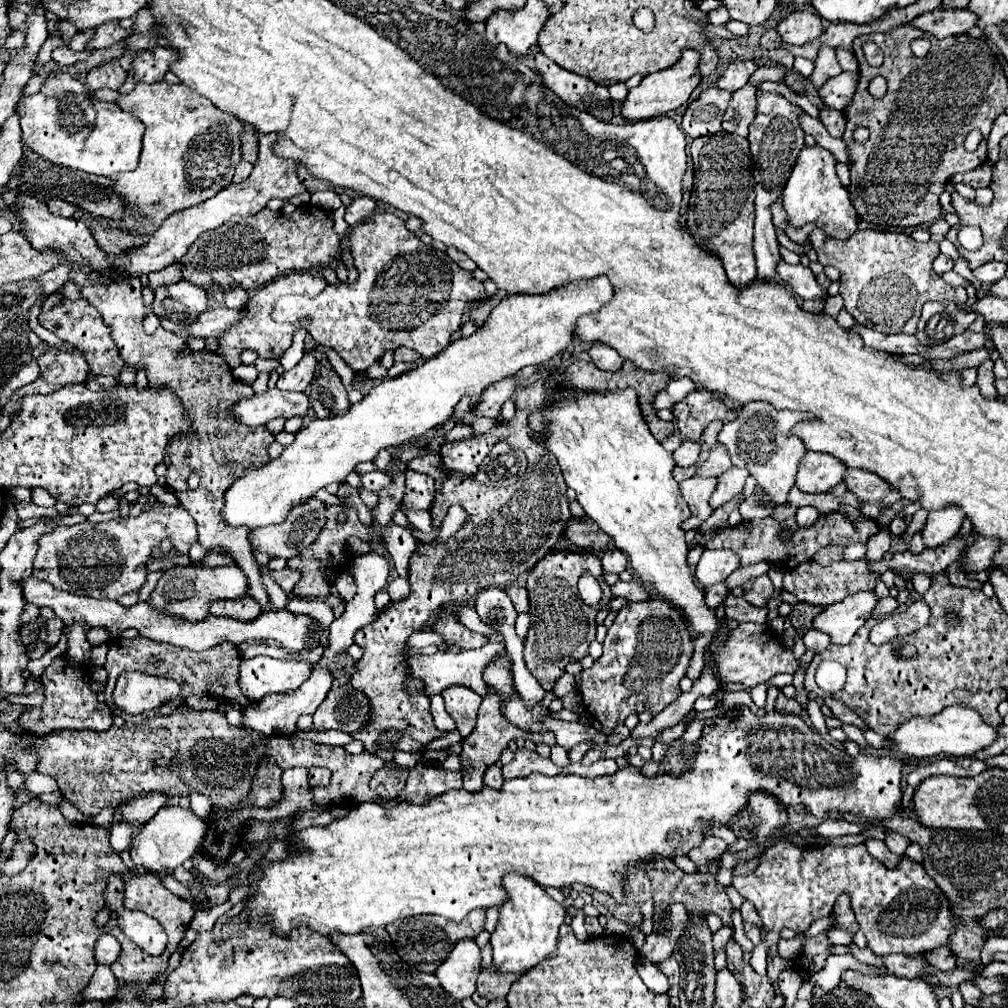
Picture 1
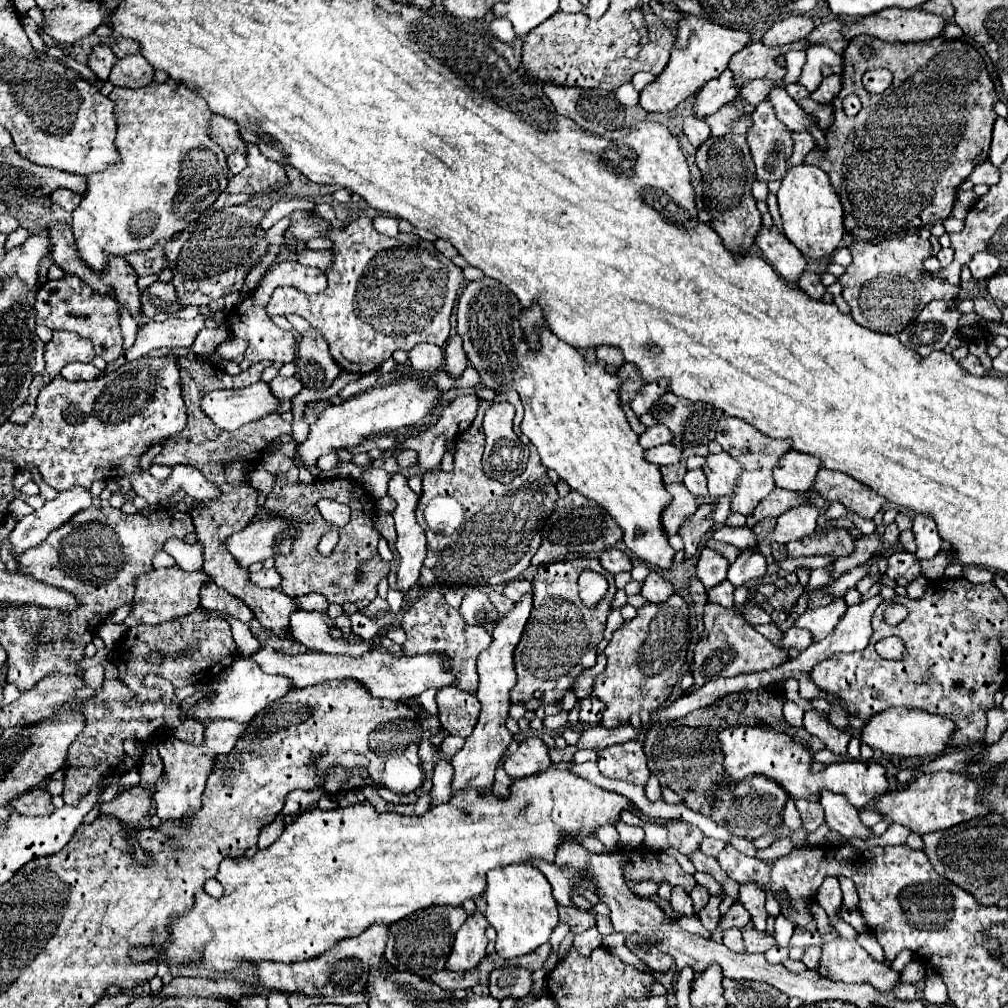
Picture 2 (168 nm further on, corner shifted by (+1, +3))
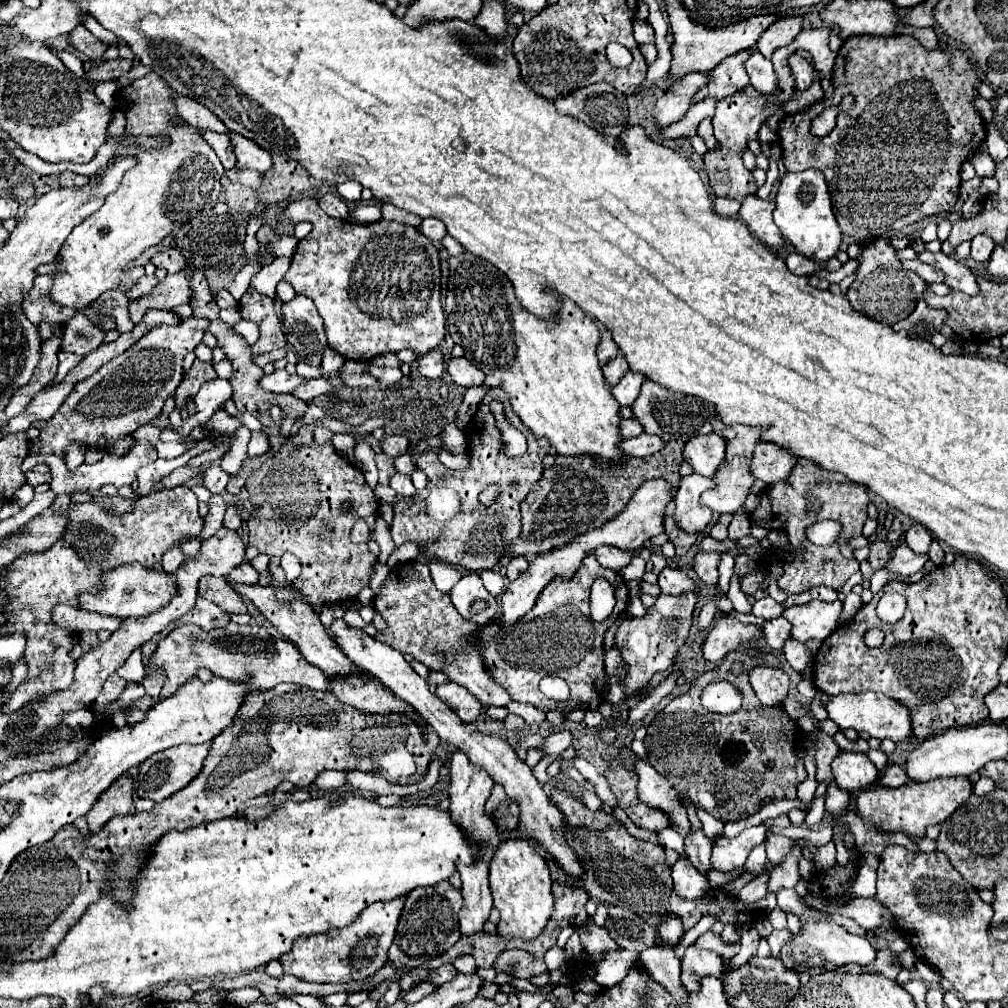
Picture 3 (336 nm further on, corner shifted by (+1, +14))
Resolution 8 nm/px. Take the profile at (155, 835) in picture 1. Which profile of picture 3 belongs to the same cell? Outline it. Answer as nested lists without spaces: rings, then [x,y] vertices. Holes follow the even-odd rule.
[[[180,744],[168,750],[162,750],[160,754],[154,754],[152,758],[146,758],[140,764],[140,772],[134,780],[136,794],[140,798],[150,798],[152,802],[162,802],[164,798],[172,796],[174,792],[188,786],[202,770],[202,762],[210,752],[210,744]]]

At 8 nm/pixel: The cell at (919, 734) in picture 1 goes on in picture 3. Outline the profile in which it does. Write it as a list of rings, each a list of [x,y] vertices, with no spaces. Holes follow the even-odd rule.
[[[860,692],[860,694],[842,694],[832,696],[826,704],[828,718],[838,724],[840,730],[856,730],[858,734],[868,734],[872,738],[890,738],[894,742],[902,742],[912,736],[912,724],[910,724],[910,712],[898,704],[896,700],[890,700],[884,694],[876,692]]]

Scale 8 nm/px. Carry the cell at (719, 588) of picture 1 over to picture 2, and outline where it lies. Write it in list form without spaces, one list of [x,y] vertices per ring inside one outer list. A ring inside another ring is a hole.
[[[708,601],[704,609],[704,637],[694,647],[694,659],[692,659],[692,677],[694,685],[686,691],[692,693],[700,689],[706,681],[712,677],[734,677],[740,673],[754,673],[754,671],[764,671],[770,667],[776,667],[784,661],[788,661],[788,651],[782,647],[774,647],[764,635],[760,635],[750,623],[740,619],[734,609],[726,609],[718,603]]]

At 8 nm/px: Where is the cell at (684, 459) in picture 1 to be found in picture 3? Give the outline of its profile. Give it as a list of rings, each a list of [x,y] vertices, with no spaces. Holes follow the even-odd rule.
[[[640,434],[636,438],[630,440],[622,440],[620,442],[620,450],[624,450],[624,456],[636,456],[636,458],[644,458],[654,454],[656,450],[660,450],[664,446],[664,442],[652,434]]]

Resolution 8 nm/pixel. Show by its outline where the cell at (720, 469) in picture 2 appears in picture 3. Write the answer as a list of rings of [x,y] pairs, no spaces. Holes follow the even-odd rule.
[[[710,432],[706,436],[694,436],[686,440],[682,456],[694,468],[696,474],[714,476],[716,468],[724,460],[724,450],[726,450],[724,438]]]

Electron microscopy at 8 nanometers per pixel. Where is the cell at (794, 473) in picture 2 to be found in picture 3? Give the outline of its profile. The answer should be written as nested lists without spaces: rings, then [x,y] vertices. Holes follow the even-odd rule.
[[[760,442],[756,444],[756,450],[752,454],[750,470],[752,470],[752,476],[756,476],[756,480],[772,484],[788,478],[794,464],[796,464],[796,456],[790,454],[788,450],[772,442]]]

